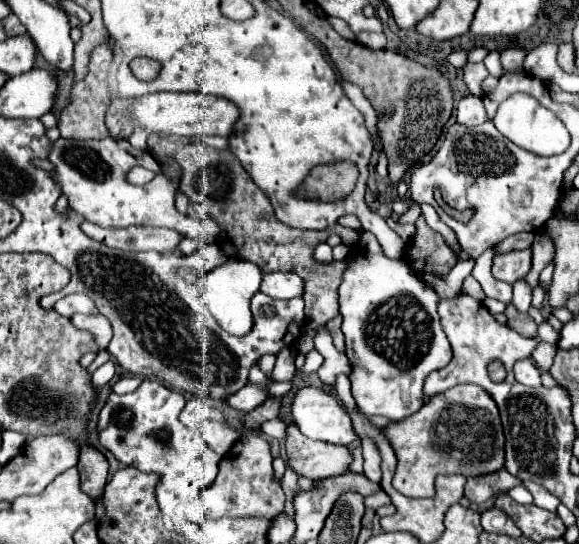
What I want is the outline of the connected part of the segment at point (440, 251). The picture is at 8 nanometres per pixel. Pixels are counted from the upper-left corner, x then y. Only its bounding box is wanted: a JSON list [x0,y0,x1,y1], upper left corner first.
[406,217,456,275]

